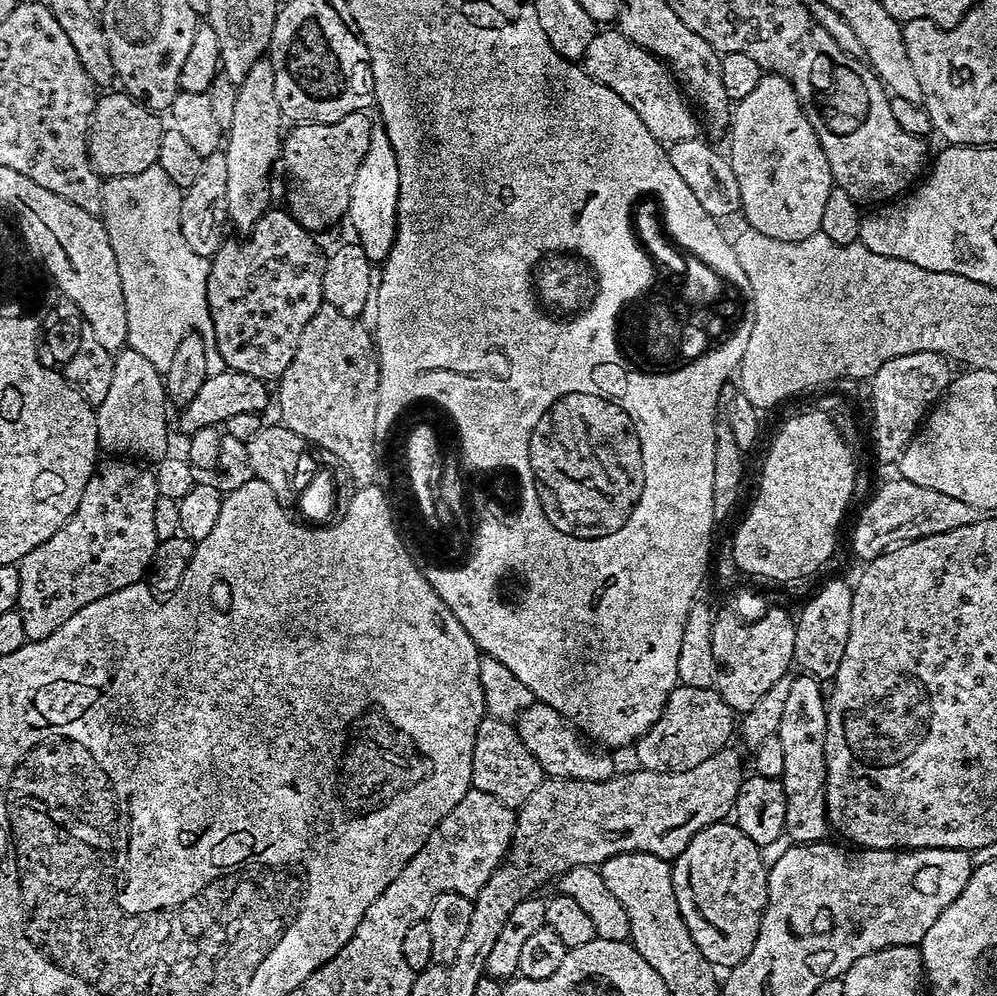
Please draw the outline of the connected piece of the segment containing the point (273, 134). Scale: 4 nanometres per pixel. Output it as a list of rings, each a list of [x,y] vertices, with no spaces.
[[[265,58],[252,67],[250,74],[238,85],[234,105],[234,122],[226,131],[222,151],[226,158],[226,202],[231,227],[247,234],[266,214],[272,200],[272,171],[278,168],[282,156],[285,117],[280,115],[278,98],[274,94],[274,66]]]

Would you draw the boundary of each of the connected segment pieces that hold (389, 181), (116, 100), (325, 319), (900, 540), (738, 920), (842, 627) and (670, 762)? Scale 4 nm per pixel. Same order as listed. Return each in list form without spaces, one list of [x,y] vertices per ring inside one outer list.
[[[376,122],[372,126],[370,150],[366,150],[366,158],[362,158],[362,166],[358,166],[358,178],[354,178],[346,217],[347,223],[352,223],[352,228],[356,231],[355,239],[362,250],[366,250],[366,258],[373,262],[387,260],[395,246],[399,198],[398,158],[394,154],[394,146],[390,146],[390,138],[383,124]]]
[[[115,90],[99,97],[96,109],[92,111],[92,122],[88,126],[88,160],[101,177],[129,176],[130,174],[142,174],[142,170],[157,167],[158,142],[162,142],[162,134],[165,125],[160,124],[161,117],[150,111],[149,108],[133,100],[127,92]]]
[[[323,303],[319,310],[306,322],[306,330],[302,330],[302,342],[298,342],[298,350],[294,354],[294,362],[286,366],[286,370],[281,374],[278,381],[280,387],[280,416],[282,424],[301,436],[309,445],[317,444],[324,452],[329,452],[333,461],[343,464],[345,470],[350,474],[350,478],[357,486],[367,486],[377,483],[376,471],[382,468],[382,461],[378,455],[376,439],[374,438],[374,418],[378,418],[378,390],[380,389],[380,357],[376,354],[376,342],[371,331],[368,331],[360,318],[341,314],[334,310],[334,306]]]
[[[903,478],[888,480],[868,500],[868,505],[860,512],[856,520],[856,529],[852,532],[852,548],[860,562],[878,558],[893,546],[899,546],[910,540],[921,540],[946,530],[958,530],[958,526],[973,524],[978,519],[978,509],[959,498],[950,498],[938,490],[918,486]]]
[[[721,822],[711,824],[702,829],[698,834],[694,834],[694,838],[690,842],[690,846],[686,846],[686,850],[682,850],[682,854],[678,854],[672,864],[672,885],[674,886],[674,894],[678,902],[678,910],[681,918],[686,922],[686,926],[690,930],[690,938],[694,938],[694,942],[698,946],[701,954],[707,958],[713,966],[719,966],[721,969],[730,970],[734,965],[741,964],[746,956],[750,954],[750,950],[754,950],[754,942],[758,938],[758,930],[762,922],[762,914],[764,907],[768,901],[768,869],[769,865],[764,864],[764,856],[761,845],[755,844],[750,838],[746,838],[746,834],[742,834],[742,830],[734,822]]]
[[[828,580],[805,602],[800,616],[798,612],[792,659],[801,673],[821,682],[831,681],[838,674],[838,666],[846,650],[846,638],[850,634],[852,589],[849,581],[847,584],[844,580]]]
[[[680,684],[668,696],[664,713],[658,722],[635,741],[637,765],[651,772],[685,772],[694,770],[701,762],[706,762],[718,754],[734,736],[734,713],[721,698],[715,688],[695,688]]]

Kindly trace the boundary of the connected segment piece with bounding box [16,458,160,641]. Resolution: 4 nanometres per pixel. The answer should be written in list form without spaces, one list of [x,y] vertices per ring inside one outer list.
[[[128,458],[104,459],[92,471],[90,482],[86,482],[86,490],[82,490],[82,502],[78,502],[76,513],[49,540],[42,542],[42,546],[34,546],[30,554],[18,561],[20,589],[16,608],[29,641],[54,634],[54,630],[70,622],[82,606],[98,602],[98,598],[106,598],[106,594],[114,594],[131,584],[141,583],[152,566],[158,543],[154,534],[154,502],[160,497],[153,469]]]

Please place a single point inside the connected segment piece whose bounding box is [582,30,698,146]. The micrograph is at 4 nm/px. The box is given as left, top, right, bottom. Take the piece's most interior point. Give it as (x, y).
(646, 84)

